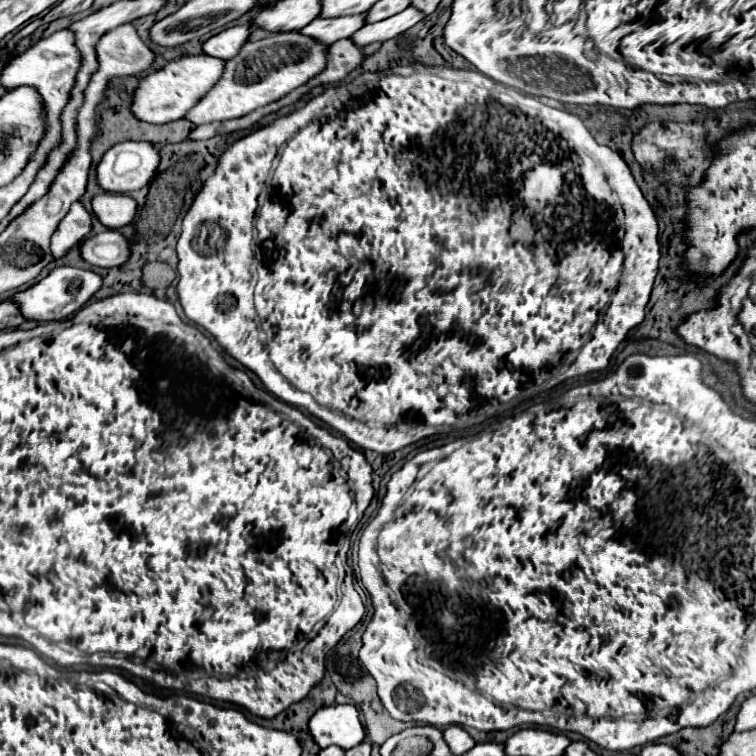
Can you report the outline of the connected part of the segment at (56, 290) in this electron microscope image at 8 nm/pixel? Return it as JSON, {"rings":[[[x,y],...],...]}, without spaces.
{"rings":[[[59,266],[59,268],[53,268],[45,278],[41,278],[33,286],[11,294],[9,300],[15,300],[15,304],[19,306],[19,312],[23,312],[23,316],[27,320],[51,322],[51,320],[63,320],[63,318],[75,314],[77,310],[81,310],[99,288],[101,288],[99,274],[95,274],[91,270]]]}

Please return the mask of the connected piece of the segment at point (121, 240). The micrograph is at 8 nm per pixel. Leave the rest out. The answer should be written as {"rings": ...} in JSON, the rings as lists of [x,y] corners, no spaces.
{"rings":[[[105,230],[97,236],[85,238],[79,244],[81,258],[93,266],[113,268],[121,266],[129,258],[129,240],[115,230]]]}

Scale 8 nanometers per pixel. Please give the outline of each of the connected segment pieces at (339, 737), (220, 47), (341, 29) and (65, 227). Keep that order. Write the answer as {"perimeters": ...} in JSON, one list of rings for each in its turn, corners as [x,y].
{"perimeters":[[[[333,704],[319,708],[309,720],[309,732],[319,748],[353,748],[363,742],[365,734],[359,722],[359,710],[353,704]]],[[[233,26],[227,30],[221,30],[219,34],[211,36],[205,44],[203,44],[203,54],[213,56],[213,58],[233,58],[239,48],[245,44],[249,36],[249,26]]],[[[363,14],[355,16],[343,16],[343,18],[315,18],[315,22],[303,26],[303,30],[297,30],[303,36],[315,38],[317,42],[323,44],[333,44],[341,38],[349,38],[355,30],[365,26]]],[[[75,202],[63,222],[59,222],[55,234],[51,236],[53,258],[65,256],[73,246],[77,246],[91,230],[91,216],[81,202]]]]}

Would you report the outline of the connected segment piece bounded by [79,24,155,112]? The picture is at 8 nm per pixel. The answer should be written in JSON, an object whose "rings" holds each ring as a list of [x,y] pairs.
{"rings":[[[133,24],[117,26],[115,30],[109,30],[107,34],[103,34],[103,38],[99,38],[99,42],[95,46],[95,52],[97,52],[99,68],[93,72],[89,86],[85,88],[85,100],[83,100],[83,106],[79,108],[79,112],[83,108],[97,106],[103,100],[103,92],[107,90],[107,84],[113,76],[129,76],[129,74],[143,72],[145,68],[149,68],[153,64],[153,58],[155,58],[153,52],[147,48],[147,44],[137,36],[137,30],[133,28]]]}

